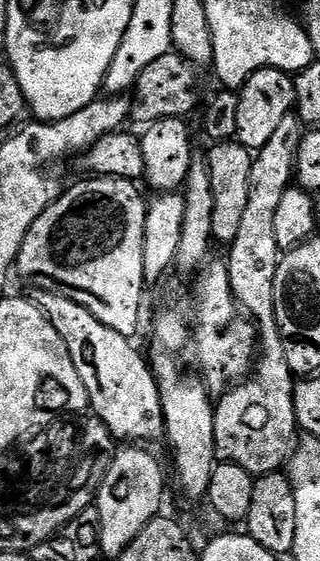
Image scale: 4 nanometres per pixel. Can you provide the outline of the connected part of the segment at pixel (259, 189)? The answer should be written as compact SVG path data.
M289 113L286 117L282 117L282 122L278 125L278 130L270 136L270 141L266 141L266 145L262 145L262 149L255 152L250 169L250 201L246 204L242 225L238 228L238 237L227 248L226 266L232 292L237 303L241 304L243 310L254 320L262 336L262 354L255 364L254 374L251 377L229 386L219 396L215 404L214 445L217 460L238 465L246 469L246 473L250 473L253 477L279 472L285 466L298 435L292 397L294 376L284 360L284 346L280 340L280 334L276 331L276 314L274 313L274 273L276 266L280 264L282 254L282 249L274 237L274 213L278 213L278 204L282 202L282 197L288 192L289 187L293 186L296 154L300 148L301 138L300 116Z

